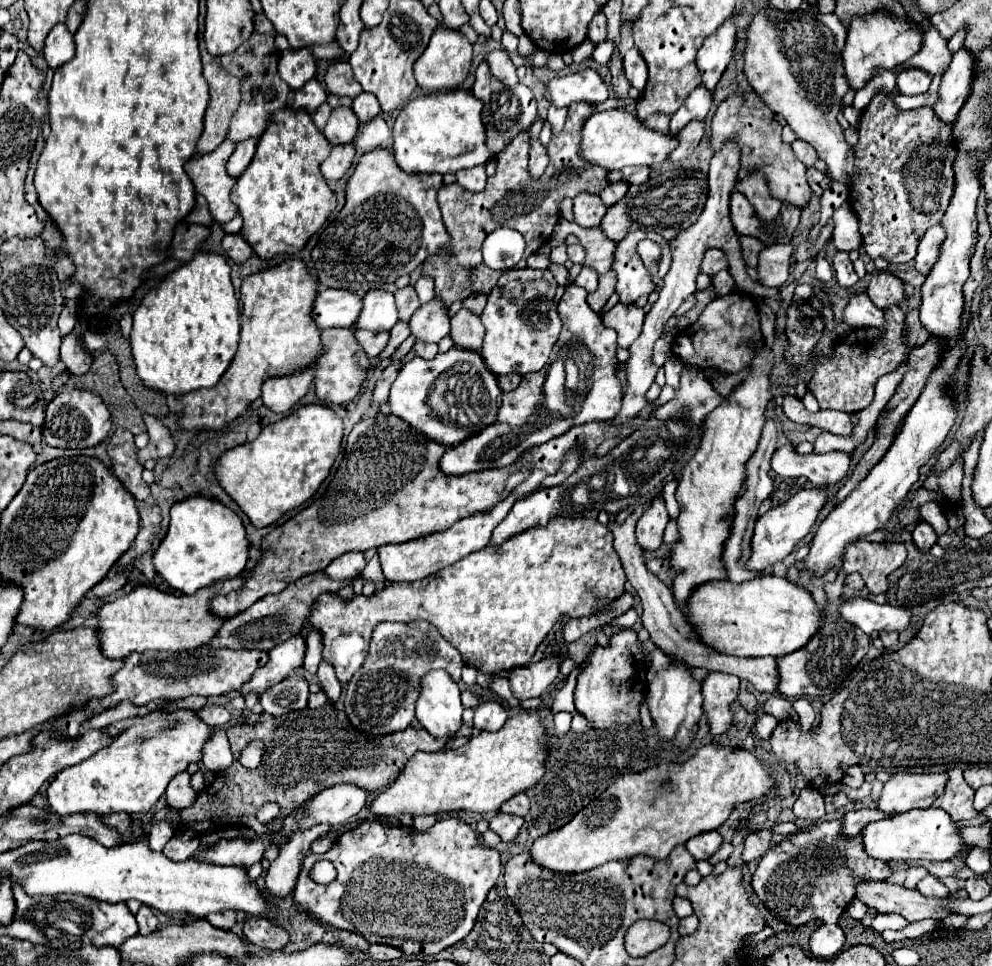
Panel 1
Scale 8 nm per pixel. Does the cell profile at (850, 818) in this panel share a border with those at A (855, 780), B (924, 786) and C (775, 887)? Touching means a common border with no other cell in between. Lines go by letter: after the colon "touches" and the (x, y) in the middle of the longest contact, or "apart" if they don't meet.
A: apart
B: touches (883, 811)
C: touches (842, 834)

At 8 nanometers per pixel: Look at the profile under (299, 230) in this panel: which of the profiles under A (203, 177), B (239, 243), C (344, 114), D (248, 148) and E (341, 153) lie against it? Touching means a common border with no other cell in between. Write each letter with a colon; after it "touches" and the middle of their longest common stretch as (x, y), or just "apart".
A: touches (231, 199)
B: touches (248, 242)
C: touches (326, 138)
D: touches (250, 160)
E: touches (322, 162)

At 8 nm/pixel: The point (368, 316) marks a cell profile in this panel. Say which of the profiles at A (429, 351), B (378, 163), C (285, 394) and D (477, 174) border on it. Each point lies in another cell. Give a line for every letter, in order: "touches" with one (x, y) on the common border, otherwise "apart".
A: apart
B: touches (374, 288)
C: apart
D: apart

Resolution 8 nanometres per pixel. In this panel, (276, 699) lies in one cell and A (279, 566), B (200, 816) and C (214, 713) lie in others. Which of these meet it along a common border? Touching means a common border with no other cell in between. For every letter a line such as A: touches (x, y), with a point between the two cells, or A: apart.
A: apart
B: touches (285, 713)
C: apart

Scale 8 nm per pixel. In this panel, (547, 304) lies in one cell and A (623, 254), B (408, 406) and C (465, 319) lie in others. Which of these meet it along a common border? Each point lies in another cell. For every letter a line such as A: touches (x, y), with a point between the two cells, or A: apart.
A: apart
B: touches (487, 365)
C: touches (484, 332)

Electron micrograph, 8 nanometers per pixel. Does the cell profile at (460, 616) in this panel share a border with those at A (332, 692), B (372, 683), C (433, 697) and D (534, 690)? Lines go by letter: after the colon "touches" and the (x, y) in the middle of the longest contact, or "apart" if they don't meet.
A: touches (334, 670)
B: touches (408, 622)
C: apart
D: touches (520, 665)

